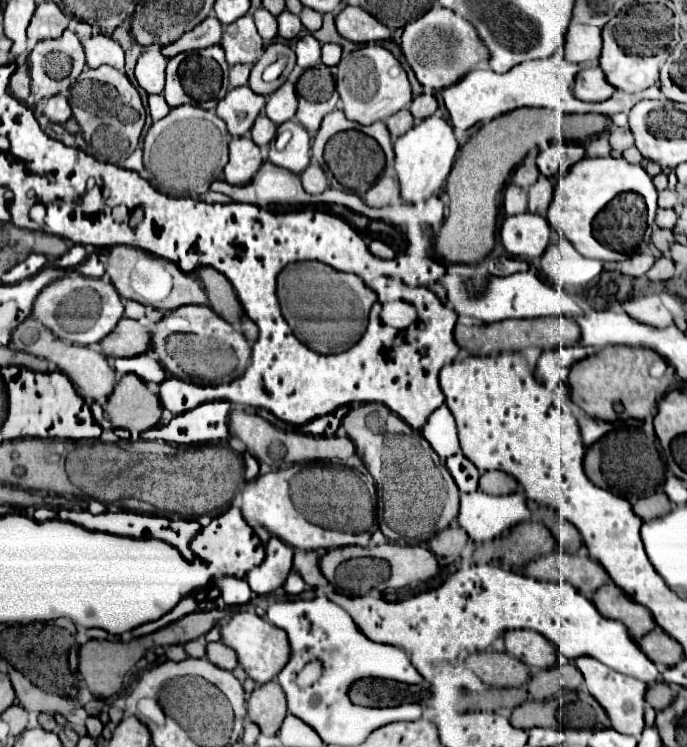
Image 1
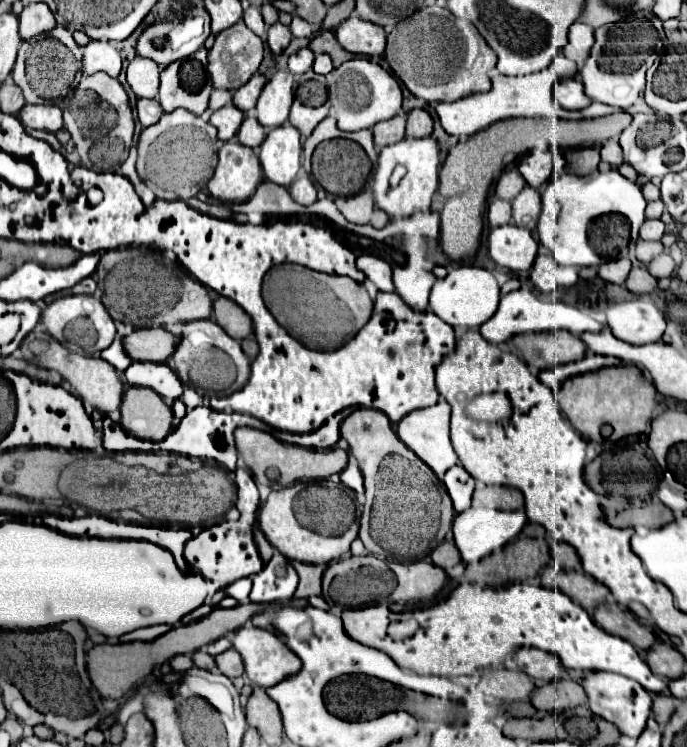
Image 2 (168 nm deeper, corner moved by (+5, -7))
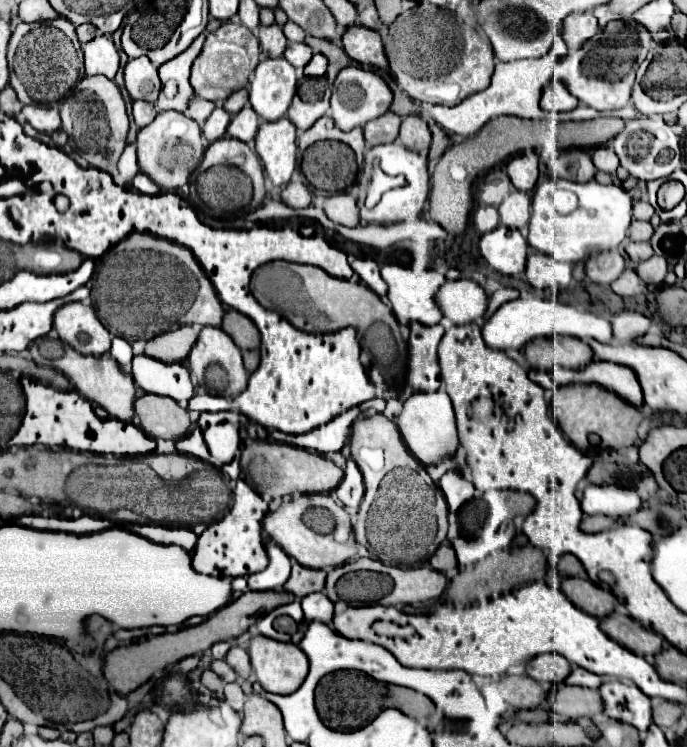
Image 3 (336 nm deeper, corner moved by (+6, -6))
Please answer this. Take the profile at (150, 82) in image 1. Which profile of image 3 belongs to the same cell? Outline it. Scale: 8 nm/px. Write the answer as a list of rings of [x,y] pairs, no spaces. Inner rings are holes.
[[[146,56],[130,60],[126,64],[124,80],[132,100],[146,100],[152,104],[158,100],[158,92],[160,92],[158,70],[148,62]]]

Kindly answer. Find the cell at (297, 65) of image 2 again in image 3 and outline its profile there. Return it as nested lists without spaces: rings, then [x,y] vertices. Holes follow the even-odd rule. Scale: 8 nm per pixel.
[[[290,44],[284,52],[284,58],[294,66],[294,68],[304,68],[310,58],[312,58],[312,50],[306,44]]]

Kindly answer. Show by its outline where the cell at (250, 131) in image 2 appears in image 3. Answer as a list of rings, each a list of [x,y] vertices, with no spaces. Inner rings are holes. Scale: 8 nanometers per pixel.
[[[246,104],[242,112],[238,112],[238,114],[232,116],[226,134],[232,136],[232,138],[238,138],[238,140],[242,140],[242,142],[250,142],[250,140],[254,140],[254,136],[256,136],[258,124],[260,124],[260,120],[258,120],[258,116],[254,114],[252,106]]]

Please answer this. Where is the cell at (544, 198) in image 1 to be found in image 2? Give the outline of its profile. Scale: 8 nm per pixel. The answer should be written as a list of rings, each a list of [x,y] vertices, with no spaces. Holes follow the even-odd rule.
[[[523,187],[523,191],[511,201],[513,205],[513,219],[519,227],[535,231],[539,211],[541,211],[541,193],[533,187]]]

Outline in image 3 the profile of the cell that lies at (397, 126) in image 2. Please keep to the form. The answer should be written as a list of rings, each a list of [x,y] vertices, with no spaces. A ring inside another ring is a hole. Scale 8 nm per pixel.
[[[386,112],[376,120],[370,120],[364,126],[364,140],[366,140],[366,148],[378,146],[378,144],[390,144],[398,138],[398,130],[400,130],[400,116],[394,112]]]

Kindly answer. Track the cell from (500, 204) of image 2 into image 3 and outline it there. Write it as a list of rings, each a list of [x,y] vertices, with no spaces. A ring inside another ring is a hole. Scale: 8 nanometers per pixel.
[[[478,206],[478,210],[474,212],[474,218],[472,218],[472,224],[480,234],[486,234],[486,232],[494,230],[500,224],[498,210],[490,208],[490,206]]]

